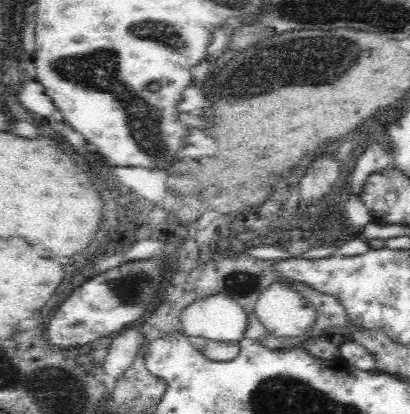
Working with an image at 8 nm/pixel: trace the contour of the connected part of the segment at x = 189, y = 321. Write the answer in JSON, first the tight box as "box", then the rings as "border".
{"box":[181,294,249,344],"border":[[[225,294],[195,301],[183,311],[181,321],[183,334],[217,343],[241,344],[249,328],[243,306]]]}

